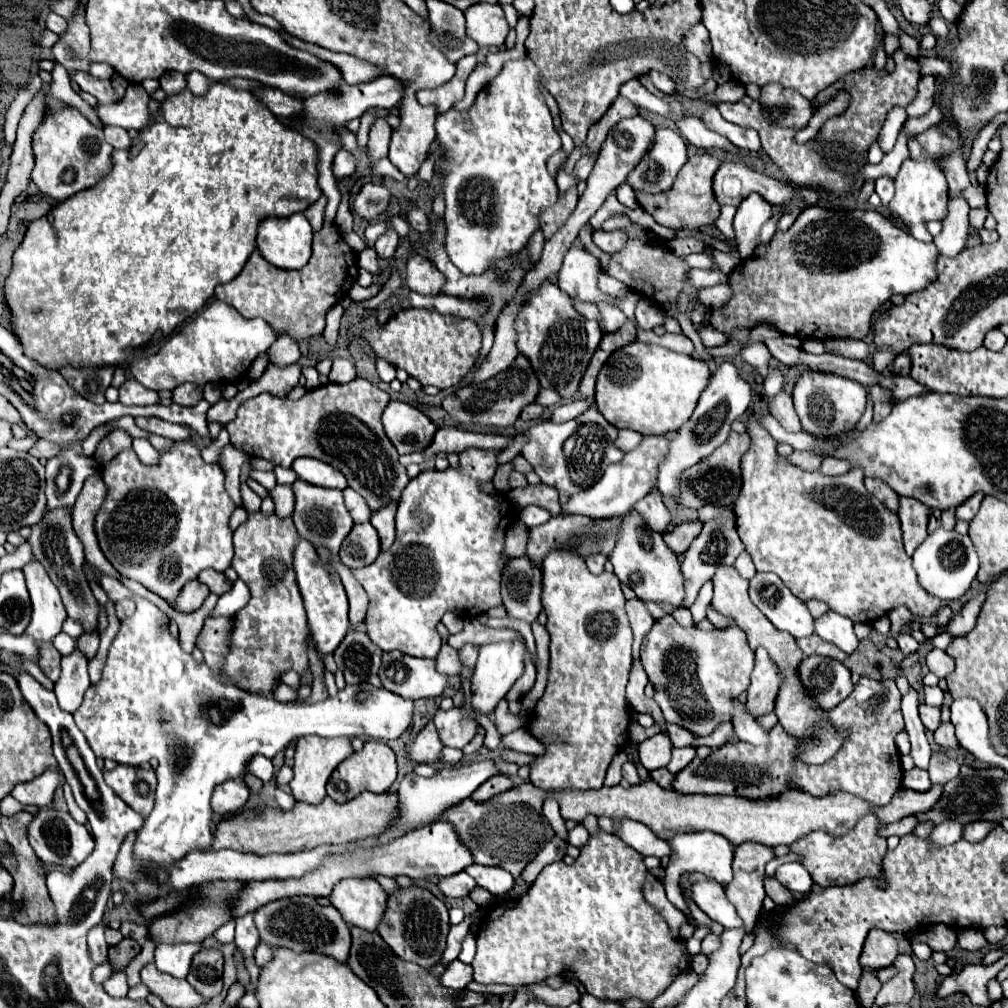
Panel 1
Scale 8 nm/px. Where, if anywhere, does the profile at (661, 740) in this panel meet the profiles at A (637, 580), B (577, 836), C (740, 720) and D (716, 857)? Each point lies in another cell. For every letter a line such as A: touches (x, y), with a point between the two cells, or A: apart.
A: apart
B: apart
C: apart
D: apart

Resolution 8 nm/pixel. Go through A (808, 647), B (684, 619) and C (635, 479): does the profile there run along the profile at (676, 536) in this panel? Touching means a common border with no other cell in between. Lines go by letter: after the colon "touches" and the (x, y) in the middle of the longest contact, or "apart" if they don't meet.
A: apart
B: apart
C: apart

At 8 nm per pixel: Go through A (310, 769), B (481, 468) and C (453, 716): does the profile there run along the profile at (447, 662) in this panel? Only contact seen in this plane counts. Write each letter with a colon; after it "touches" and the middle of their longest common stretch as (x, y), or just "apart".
A: apart
B: touches (438, 651)
C: apart

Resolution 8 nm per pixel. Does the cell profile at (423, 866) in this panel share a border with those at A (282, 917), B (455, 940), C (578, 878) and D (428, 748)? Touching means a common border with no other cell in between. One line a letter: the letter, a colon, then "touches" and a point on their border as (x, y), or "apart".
A: touches (283, 898)
B: apart
C: apart
D: apart

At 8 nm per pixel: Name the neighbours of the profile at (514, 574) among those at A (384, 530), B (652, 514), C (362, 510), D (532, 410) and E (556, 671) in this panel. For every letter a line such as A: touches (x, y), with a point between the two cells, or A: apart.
A: apart
B: apart
C: apart
D: apart
E: touches (542, 589)

